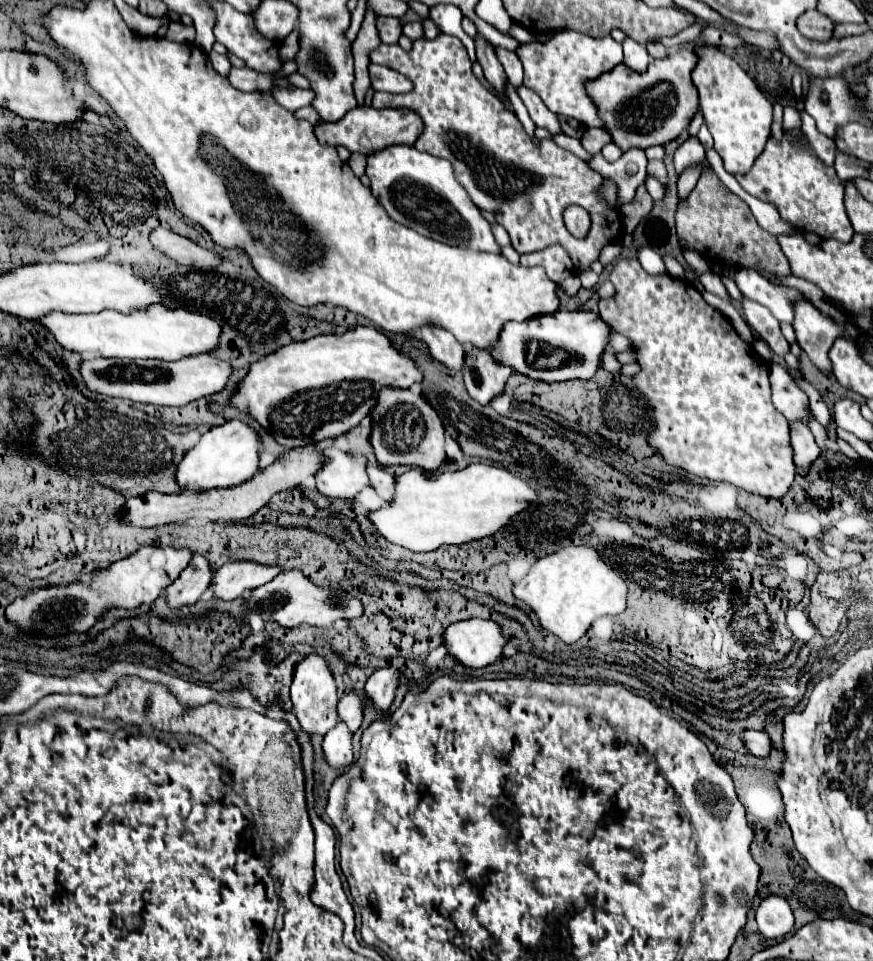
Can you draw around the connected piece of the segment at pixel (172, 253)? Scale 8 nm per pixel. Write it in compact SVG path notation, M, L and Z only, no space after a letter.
M160 227L154 229L150 233L150 243L156 251L174 259L180 265L192 265L198 269L206 269L206 267L214 267L220 261L218 255L198 247L194 241L182 235L176 235L168 229L160 229Z

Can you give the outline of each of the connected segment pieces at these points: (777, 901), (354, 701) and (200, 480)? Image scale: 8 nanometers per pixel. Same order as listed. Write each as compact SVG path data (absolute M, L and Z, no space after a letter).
M770 895L756 909L756 923L766 939L782 939L794 927L794 915L784 897Z
M348 693L338 701L338 721L342 721L350 729L350 733L354 733L362 723L364 700L362 695Z
M226 421L220 427L206 431L200 441L184 455L176 467L176 483L180 489L188 485L188 491L210 491L210 489L228 489L248 481L258 469L258 435L242 421Z

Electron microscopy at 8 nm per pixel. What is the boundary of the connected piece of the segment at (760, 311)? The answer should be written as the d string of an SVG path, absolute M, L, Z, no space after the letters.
M744 299L742 301L742 313L746 323L770 345L770 349L778 355L784 357L790 351L790 343L784 339L782 331L780 331L780 323L772 317L772 313L768 313L768 309L764 309L762 305L756 305L754 301Z

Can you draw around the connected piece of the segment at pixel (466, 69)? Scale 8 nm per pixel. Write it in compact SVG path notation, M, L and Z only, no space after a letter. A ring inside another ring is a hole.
M438 35L436 39L416 39L412 43L410 51L404 51L400 45L380 45L376 51L370 53L372 63L386 65L408 79L412 79L414 89L408 93L382 93L376 91L372 97L372 107L381 109L384 107L408 107L414 109L422 121L424 121L424 133L416 141L418 151L426 151L434 157L442 157L450 161L456 169L456 177L460 177L462 185L468 189L468 195L472 201L482 209L492 215L496 215L498 223L508 231L512 245L518 253L532 253L532 251L542 251L554 243L562 245L576 271L586 271L590 265L598 259L600 251L604 245L618 243L620 241L620 213L614 209L610 203L602 201L600 197L600 187L602 187L602 177L600 173L592 171L580 157L574 153L560 149L552 139L542 139L534 143L528 133L524 131L522 123L514 113L504 109L500 101L496 101L496 95L492 95L472 73L472 63L466 53L466 47L458 37L450 35ZM570 203L582 205L586 211L592 215L592 227L586 239L576 239L570 235L570 231L564 227L562 221L562 211Z

